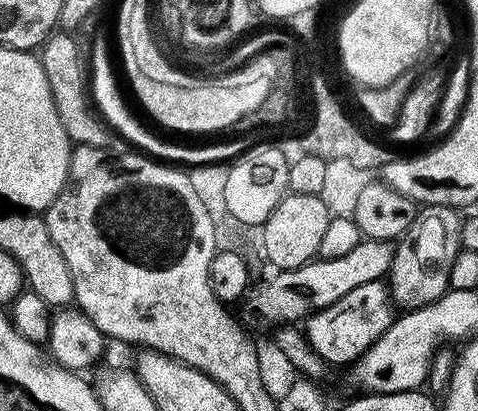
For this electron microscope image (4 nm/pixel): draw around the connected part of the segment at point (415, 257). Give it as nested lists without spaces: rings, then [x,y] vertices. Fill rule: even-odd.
[[[428,203],[417,212],[410,227],[395,242],[392,265],[386,279],[393,302],[401,310],[421,309],[434,303],[450,288],[450,267],[460,254],[460,223],[462,213],[448,205]],[[401,305],[401,306],[400,306]]]

